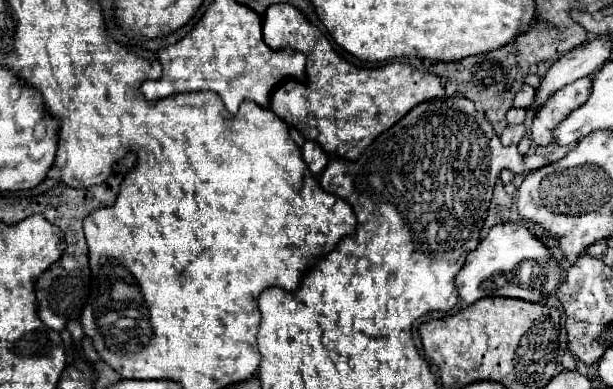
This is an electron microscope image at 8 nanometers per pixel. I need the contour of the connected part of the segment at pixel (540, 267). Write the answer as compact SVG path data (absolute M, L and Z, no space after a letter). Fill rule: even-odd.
M499 224L479 242L475 252L467 254L467 260L455 276L457 292L463 304L473 304L485 296L507 296L529 302L545 302L545 298L559 286L561 268L549 256L547 248L535 234L523 224Z

